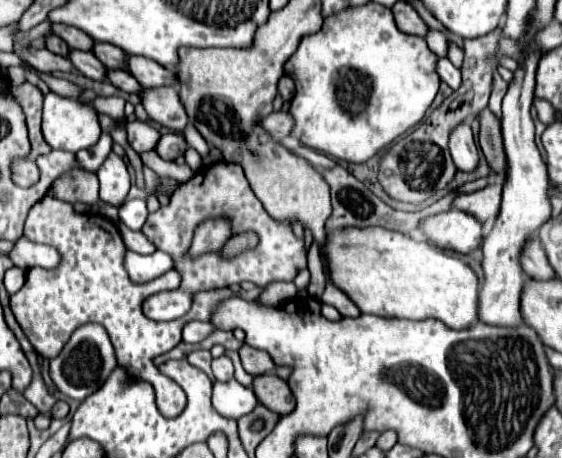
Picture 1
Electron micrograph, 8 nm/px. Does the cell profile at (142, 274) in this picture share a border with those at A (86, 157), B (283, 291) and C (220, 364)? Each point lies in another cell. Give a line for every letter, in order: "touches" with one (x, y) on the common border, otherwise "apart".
A: apart
B: apart
C: apart

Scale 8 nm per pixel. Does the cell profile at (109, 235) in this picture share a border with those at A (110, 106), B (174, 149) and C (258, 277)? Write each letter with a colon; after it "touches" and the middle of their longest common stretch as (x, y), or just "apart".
A: apart
B: apart
C: touches (176, 289)

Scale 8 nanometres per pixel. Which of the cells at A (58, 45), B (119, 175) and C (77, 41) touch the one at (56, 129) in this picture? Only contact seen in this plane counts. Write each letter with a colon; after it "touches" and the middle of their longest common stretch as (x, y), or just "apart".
A: apart
B: apart
C: apart

